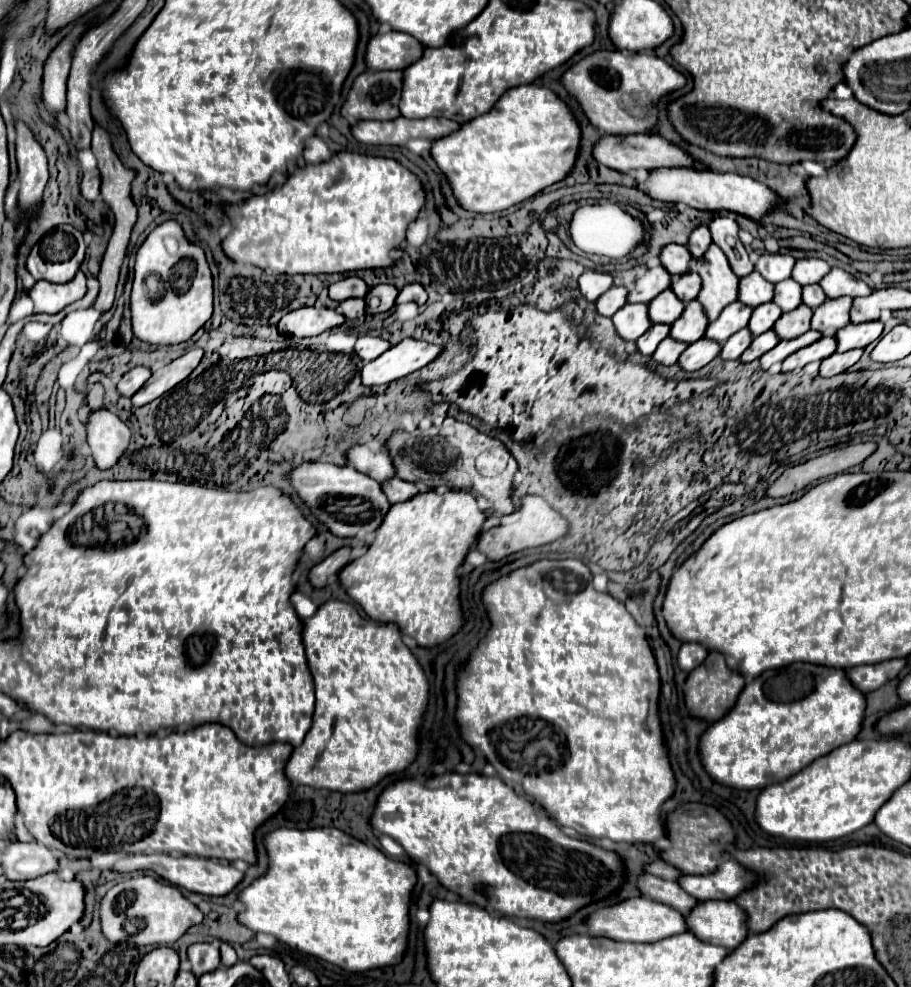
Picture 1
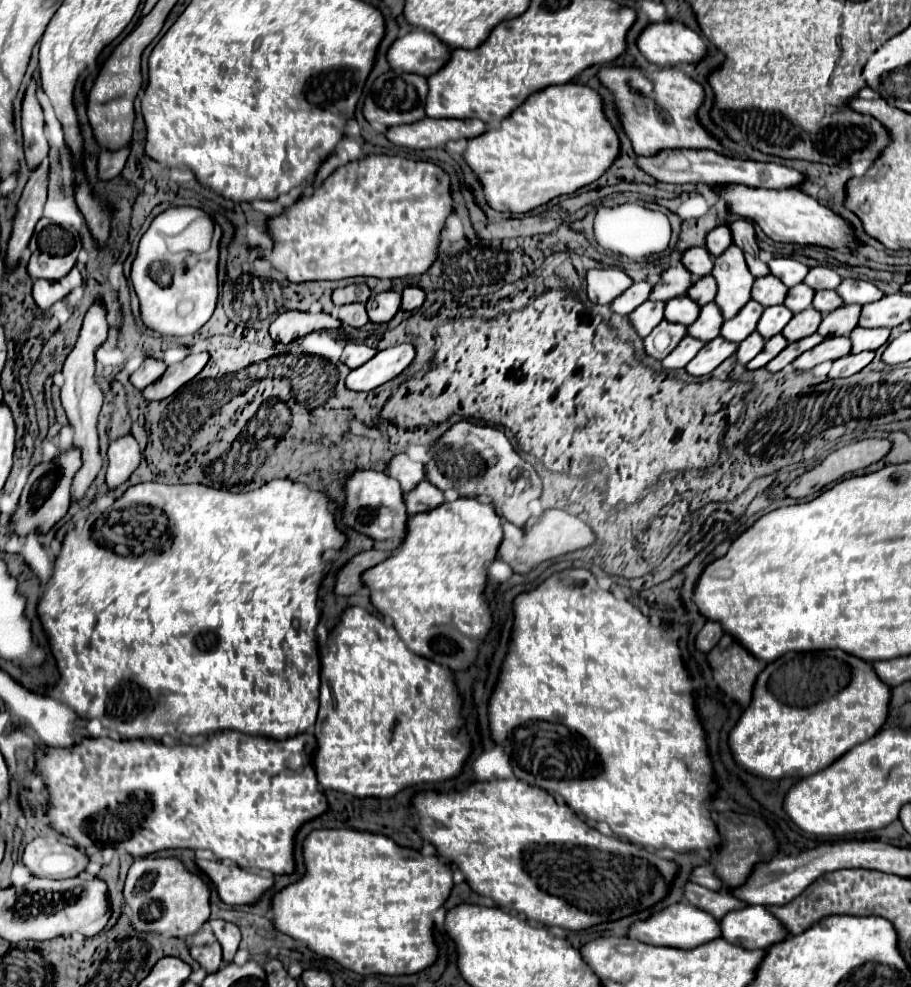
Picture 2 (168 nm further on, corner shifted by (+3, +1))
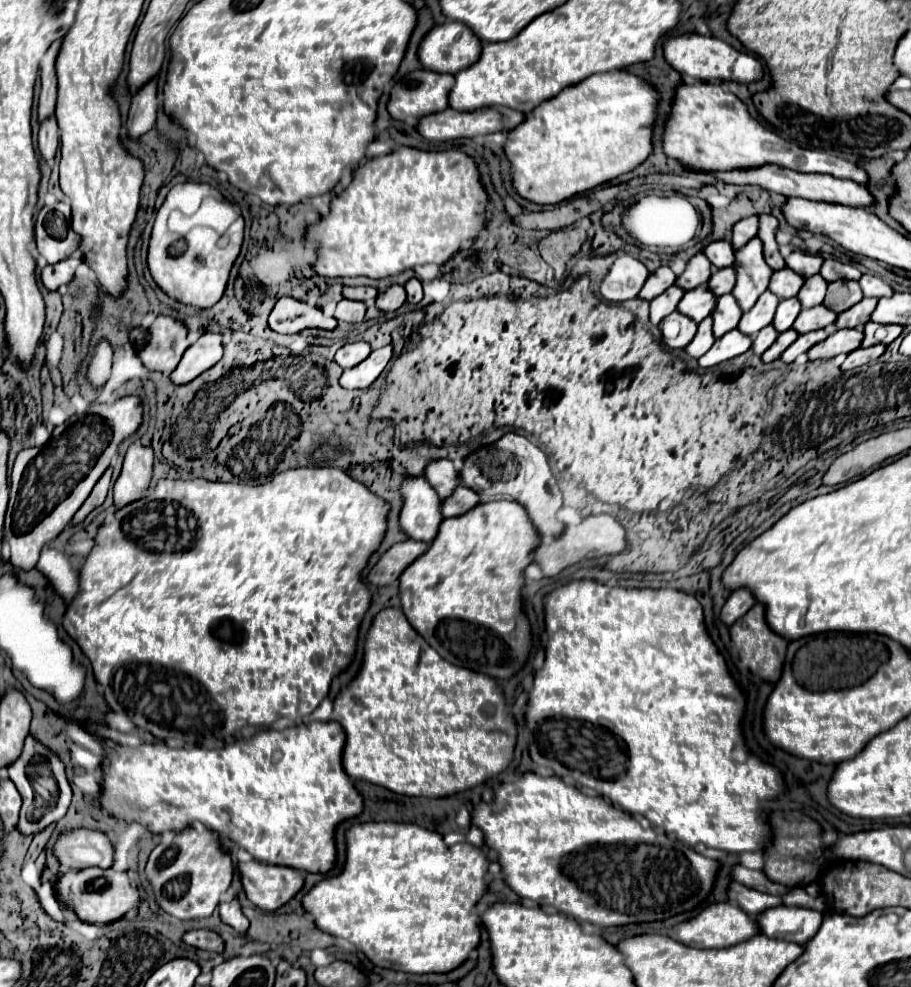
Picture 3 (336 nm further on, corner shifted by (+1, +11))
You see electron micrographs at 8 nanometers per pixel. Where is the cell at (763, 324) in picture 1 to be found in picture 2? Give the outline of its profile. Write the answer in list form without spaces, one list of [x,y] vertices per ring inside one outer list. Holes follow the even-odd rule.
[[[773,305],[773,307],[767,307],[763,311],[763,319],[759,319],[759,327],[757,327],[757,333],[763,335],[763,339],[771,339],[773,335],[781,333],[781,329],[789,323],[789,319],[793,317],[793,313],[785,307],[785,305]]]

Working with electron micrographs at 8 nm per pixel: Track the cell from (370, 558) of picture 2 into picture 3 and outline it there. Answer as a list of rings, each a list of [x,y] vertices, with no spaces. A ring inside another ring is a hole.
[[[407,539],[403,543],[397,543],[393,545],[381,559],[377,565],[371,567],[367,579],[369,583],[373,585],[391,585],[399,581],[401,573],[421,555],[425,553],[429,545],[427,543],[421,543],[421,541],[413,541],[413,539]]]

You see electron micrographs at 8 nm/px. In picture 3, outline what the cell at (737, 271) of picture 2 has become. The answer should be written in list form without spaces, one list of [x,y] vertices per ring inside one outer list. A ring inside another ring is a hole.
[[[751,239],[743,249],[737,253],[745,253],[745,265],[735,263],[737,271],[737,285],[733,289],[733,297],[741,305],[743,311],[749,311],[761,293],[767,291],[769,279],[773,275],[773,269],[763,259],[763,245],[761,239]]]

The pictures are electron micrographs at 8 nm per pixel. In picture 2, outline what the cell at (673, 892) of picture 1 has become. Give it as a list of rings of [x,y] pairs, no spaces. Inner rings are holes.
[[[687,883],[687,885],[683,887],[683,897],[685,897],[691,905],[695,905],[695,907],[707,911],[709,915],[713,915],[715,919],[723,917],[725,913],[729,913],[729,911],[733,911],[733,909],[745,907],[745,903],[741,903],[739,899],[735,899],[735,897],[729,895],[729,893],[717,893],[717,891],[705,889],[705,887],[695,885],[695,883]]]

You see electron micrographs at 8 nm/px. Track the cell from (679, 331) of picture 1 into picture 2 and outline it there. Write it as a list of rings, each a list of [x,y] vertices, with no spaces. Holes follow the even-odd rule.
[[[707,303],[701,307],[699,319],[695,319],[695,323],[691,323],[691,327],[687,327],[687,335],[695,335],[695,339],[701,339],[707,343],[719,335],[721,323],[723,323],[723,317],[721,317],[717,305]]]

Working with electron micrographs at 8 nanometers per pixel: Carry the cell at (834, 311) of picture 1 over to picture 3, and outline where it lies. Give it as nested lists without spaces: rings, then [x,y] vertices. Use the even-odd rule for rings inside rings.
[[[863,299],[857,305],[853,305],[851,309],[847,309],[845,313],[841,313],[835,321],[835,329],[845,329],[845,327],[853,327],[853,329],[863,329],[865,323],[871,319],[873,309],[877,307],[877,299]]]

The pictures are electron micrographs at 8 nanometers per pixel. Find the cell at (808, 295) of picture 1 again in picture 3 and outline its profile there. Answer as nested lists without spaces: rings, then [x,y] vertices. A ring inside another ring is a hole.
[[[833,281],[829,283],[823,305],[835,313],[843,313],[851,309],[855,303],[859,303],[861,299],[863,299],[863,293],[857,281]]]

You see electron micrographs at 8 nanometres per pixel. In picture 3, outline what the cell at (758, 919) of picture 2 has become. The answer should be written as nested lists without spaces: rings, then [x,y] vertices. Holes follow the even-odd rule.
[[[781,905],[781,907],[767,909],[765,913],[757,915],[755,919],[757,919],[763,935],[805,945],[815,937],[817,929],[821,927],[823,915],[819,911],[807,909],[807,907]]]

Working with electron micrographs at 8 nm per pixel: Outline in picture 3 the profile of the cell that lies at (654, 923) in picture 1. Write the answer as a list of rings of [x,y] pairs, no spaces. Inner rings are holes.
[[[717,903],[717,905],[709,905],[707,909],[703,909],[695,919],[685,921],[681,925],[677,925],[677,937],[681,943],[689,945],[689,947],[707,947],[707,949],[723,949],[727,945],[737,945],[737,941],[747,941],[749,937],[759,935],[759,925],[757,921],[747,915],[741,907],[733,905],[733,903]]]

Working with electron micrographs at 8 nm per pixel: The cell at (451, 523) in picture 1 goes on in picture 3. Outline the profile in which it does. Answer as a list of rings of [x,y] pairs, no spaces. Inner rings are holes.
[[[489,501],[489,503],[481,503],[481,505],[477,505],[475,509],[471,509],[469,513],[465,513],[461,517],[445,519],[441,523],[441,527],[439,527],[437,539],[429,545],[427,553],[423,553],[415,563],[411,563],[403,571],[403,575],[399,579],[401,581],[399,589],[401,589],[403,611],[405,611],[407,619],[409,619],[409,623],[449,663],[465,667],[465,669],[471,669],[471,671],[477,671],[477,673],[483,673],[483,675],[489,675],[489,677],[497,677],[497,679],[513,677],[515,673],[519,673],[525,667],[525,663],[529,659],[529,653],[531,653],[531,647],[533,647],[533,643],[531,643],[531,625],[529,625],[529,619],[523,613],[521,597],[523,597],[523,587],[525,587],[523,569],[535,561],[533,559],[533,551],[537,549],[539,543],[541,543],[541,535],[539,535],[537,527],[533,525],[533,521],[527,517],[527,509],[521,503],[515,503],[515,501]]]

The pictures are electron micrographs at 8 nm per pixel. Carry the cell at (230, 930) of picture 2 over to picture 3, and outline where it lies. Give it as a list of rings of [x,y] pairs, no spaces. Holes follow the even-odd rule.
[[[235,895],[231,901],[219,905],[219,911],[221,911],[221,919],[223,919],[227,925],[231,925],[233,929],[237,929],[239,933],[245,933],[245,931],[247,931],[249,919],[243,915],[241,903],[239,903],[237,895]]]

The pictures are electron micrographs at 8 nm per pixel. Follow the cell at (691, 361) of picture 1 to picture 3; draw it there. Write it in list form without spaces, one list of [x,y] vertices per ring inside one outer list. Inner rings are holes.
[[[733,329],[727,335],[723,335],[721,339],[715,339],[713,347],[699,359],[699,365],[701,367],[719,365],[727,359],[743,355],[745,351],[751,349],[751,345],[753,345],[753,339],[749,335],[743,335],[739,329]]]

